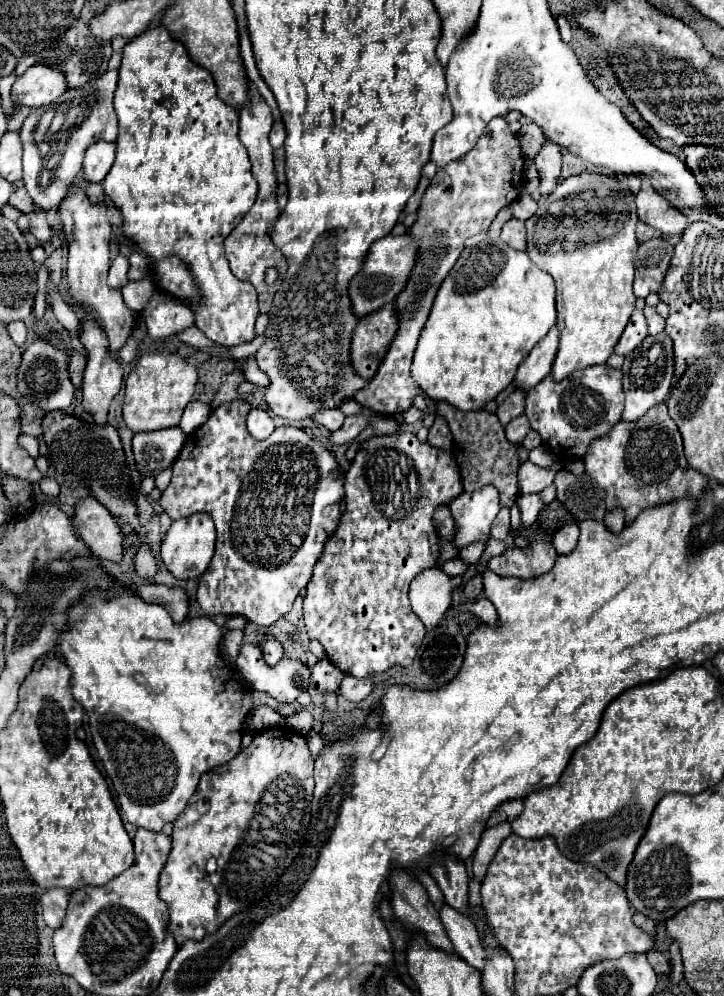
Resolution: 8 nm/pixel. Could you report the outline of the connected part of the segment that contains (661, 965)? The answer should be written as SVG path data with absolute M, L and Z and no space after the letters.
M650 951L648 953L648 961L652 963L652 967L654 967L654 971L658 973L658 975L662 975L662 977L670 977L670 973L672 973L672 965L668 963L668 959L662 955L662 953L658 953L658 951Z

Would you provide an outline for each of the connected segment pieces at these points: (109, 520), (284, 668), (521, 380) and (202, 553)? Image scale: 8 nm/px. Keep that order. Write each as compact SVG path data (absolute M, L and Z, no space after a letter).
M96 499L76 503L74 527L78 537L98 559L120 563L124 555L124 535L110 511Z
M244 643L236 657L236 673L250 689L258 689L274 697L278 703L294 703L296 697L306 691L298 687L298 675L310 675L308 665L298 659L280 659L276 665L268 665L260 647Z
M552 327L548 335L534 347L534 351L522 361L516 373L516 387L528 391L532 389L540 379L544 379L552 371L552 359L556 357L556 345L558 345L558 327Z
M196 513L178 519L172 523L166 537L162 539L162 549L160 549L162 563L176 579L198 579L210 565L210 559L214 555L214 539L216 539L216 531L210 515Z

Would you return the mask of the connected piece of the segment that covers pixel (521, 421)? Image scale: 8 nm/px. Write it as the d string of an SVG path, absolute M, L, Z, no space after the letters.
M520 415L516 419L512 419L506 427L506 439L514 445L520 445L522 439L526 437L526 433L530 431L530 423L528 423L528 417L526 415Z

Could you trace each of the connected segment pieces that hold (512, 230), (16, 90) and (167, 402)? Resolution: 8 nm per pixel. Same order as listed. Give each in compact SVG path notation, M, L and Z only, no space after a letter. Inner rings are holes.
M510 219L504 227L502 227L502 241L506 241L508 245L512 245L518 251L526 251L526 227L524 221L518 219Z
M32 65L24 75L20 75L12 87L14 105L26 105L32 109L54 103L62 93L66 93L68 83L64 73L46 65Z
M148 351L140 355L126 379L124 423L134 433L176 427L184 407L192 401L198 383L198 369L186 363L180 355L168 351Z

